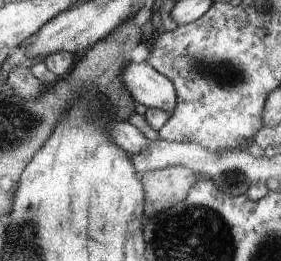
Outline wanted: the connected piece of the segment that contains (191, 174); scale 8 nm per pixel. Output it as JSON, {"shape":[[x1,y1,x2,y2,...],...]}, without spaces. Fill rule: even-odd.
{"shape":[[169,166,142,174,145,213,148,219,184,201,198,181,198,173,186,167]]}

